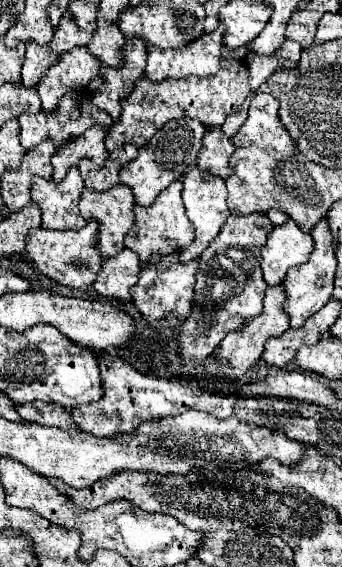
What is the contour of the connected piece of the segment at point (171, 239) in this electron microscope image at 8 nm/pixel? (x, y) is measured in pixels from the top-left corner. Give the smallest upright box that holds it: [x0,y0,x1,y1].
[124,182,194,264]

